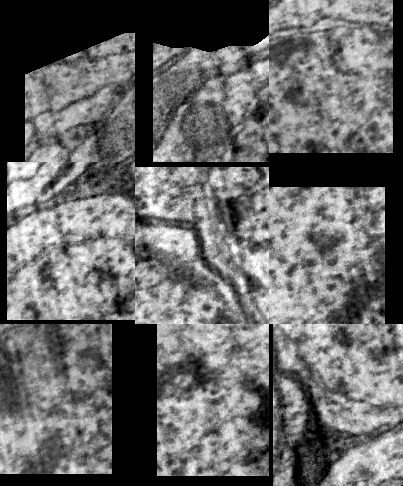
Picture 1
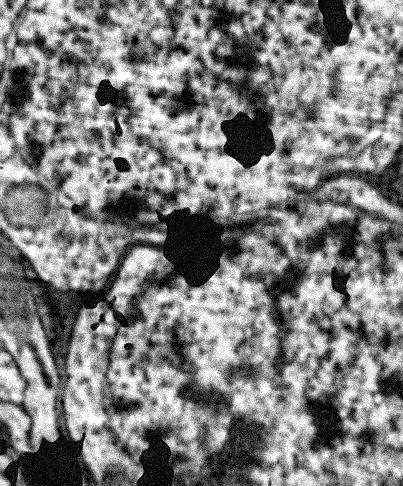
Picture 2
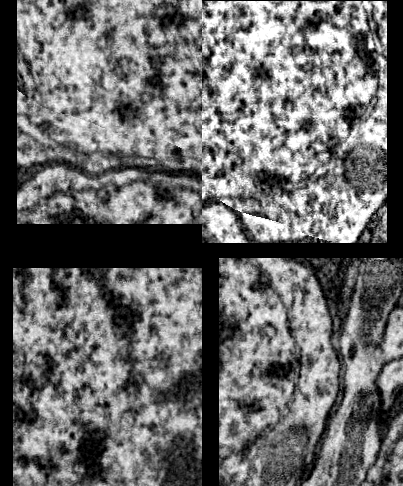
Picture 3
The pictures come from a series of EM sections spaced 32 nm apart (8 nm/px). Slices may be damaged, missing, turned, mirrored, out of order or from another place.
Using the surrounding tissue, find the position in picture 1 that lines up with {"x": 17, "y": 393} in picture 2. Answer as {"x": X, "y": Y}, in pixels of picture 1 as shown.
{"x": 18, "y": 171}

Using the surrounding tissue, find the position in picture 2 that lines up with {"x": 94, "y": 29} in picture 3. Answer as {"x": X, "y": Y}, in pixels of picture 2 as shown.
{"x": 318, "y": 61}

